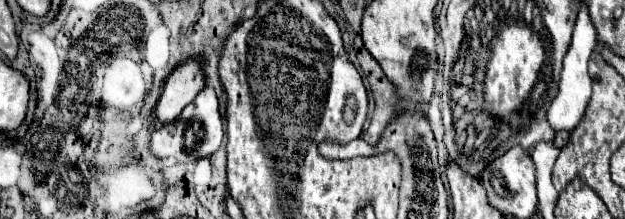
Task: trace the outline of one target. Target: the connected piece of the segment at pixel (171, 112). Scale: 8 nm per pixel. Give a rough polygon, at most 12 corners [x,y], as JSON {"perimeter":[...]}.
{"perimeter":[[198,59],[180,63],[162,87],[154,117],[172,123],[204,89]]}

